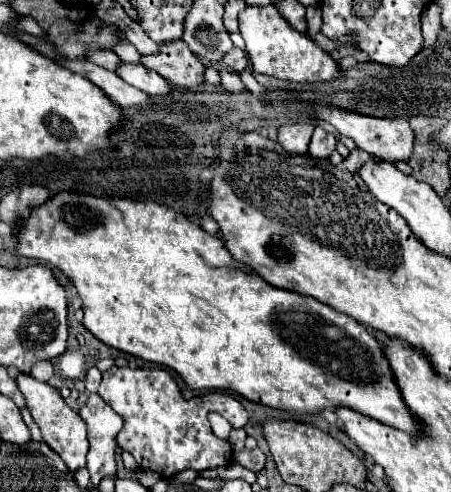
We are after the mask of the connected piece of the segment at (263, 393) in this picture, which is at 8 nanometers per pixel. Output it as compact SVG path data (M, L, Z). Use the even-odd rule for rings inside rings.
M60 192L54 198L50 198L48 202L44 202L42 206L36 206L30 210L28 218L18 216L16 220L16 228L18 228L18 248L16 252L20 256L28 256L28 258L36 258L36 260L46 260L48 266L54 266L58 270L62 270L74 284L80 300L82 300L82 324L104 344L120 350L120 352L128 352L132 356L138 356L146 362L154 362L154 364L162 364L170 370L176 370L184 382L194 388L194 390L232 390L252 402L270 406L270 408L280 408L280 410L288 410L288 412L296 412L296 414L314 414L320 412L322 408L330 408L336 410L338 406L348 406L354 408L356 412L370 416L382 424L390 424L392 428L404 430L404 432L418 432L420 424L414 420L412 412L406 408L398 386L394 382L392 370L384 358L382 346L378 344L378 340L366 330L364 324L356 322L354 318L332 310L328 304L322 304L316 298L310 296L302 296L298 292L290 292L290 290L282 290L276 286L270 286L266 280L262 280L256 272L252 272L250 268L246 268L244 264L236 262L230 252L226 252L224 242L218 236L212 236L208 232L204 232L198 224L192 224L190 220L186 220L184 214L178 214L162 204L154 204L154 202L142 202L142 200L128 200L128 198L96 198L96 196L88 196L88 194L74 194L74 192Z

